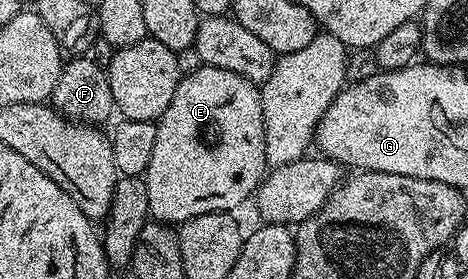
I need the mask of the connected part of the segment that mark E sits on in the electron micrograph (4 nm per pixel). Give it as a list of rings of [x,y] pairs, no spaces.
[[[204,65],[198,66],[198,71],[193,71],[184,76],[180,85],[175,89],[175,97],[171,97],[171,105],[156,120],[157,136],[155,137],[155,150],[151,152],[151,165],[147,165],[144,173],[145,188],[147,189],[147,201],[149,202],[150,216],[156,222],[168,225],[180,225],[191,217],[199,217],[203,213],[215,213],[216,211],[232,212],[245,198],[252,196],[260,187],[263,176],[267,171],[265,161],[265,126],[263,125],[263,105],[261,104],[261,88],[247,77],[239,73],[231,73],[227,69],[215,69]]]

